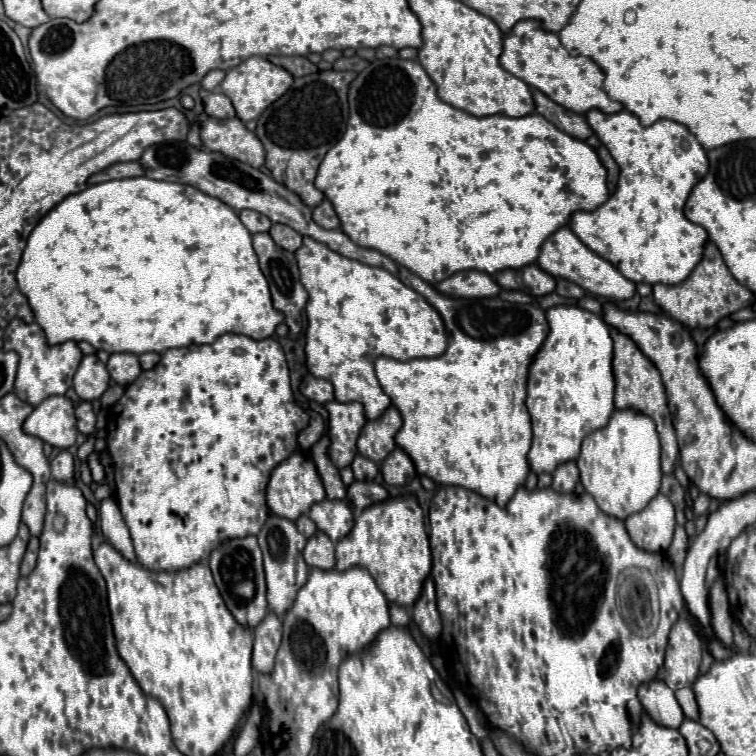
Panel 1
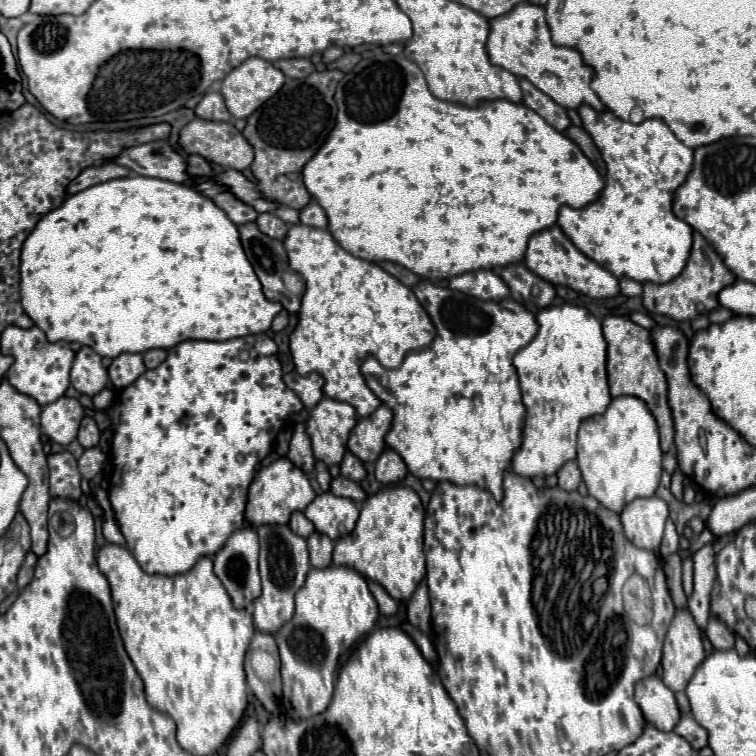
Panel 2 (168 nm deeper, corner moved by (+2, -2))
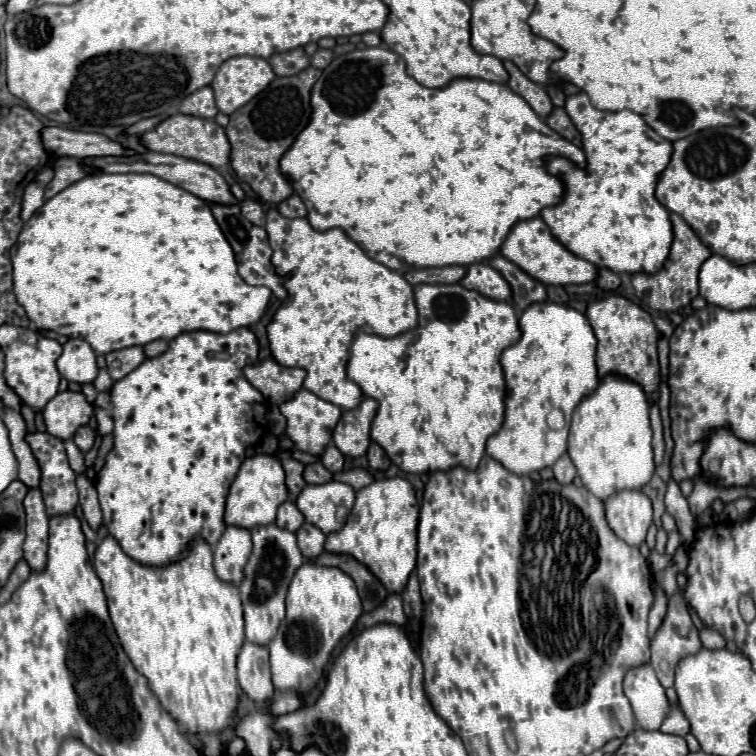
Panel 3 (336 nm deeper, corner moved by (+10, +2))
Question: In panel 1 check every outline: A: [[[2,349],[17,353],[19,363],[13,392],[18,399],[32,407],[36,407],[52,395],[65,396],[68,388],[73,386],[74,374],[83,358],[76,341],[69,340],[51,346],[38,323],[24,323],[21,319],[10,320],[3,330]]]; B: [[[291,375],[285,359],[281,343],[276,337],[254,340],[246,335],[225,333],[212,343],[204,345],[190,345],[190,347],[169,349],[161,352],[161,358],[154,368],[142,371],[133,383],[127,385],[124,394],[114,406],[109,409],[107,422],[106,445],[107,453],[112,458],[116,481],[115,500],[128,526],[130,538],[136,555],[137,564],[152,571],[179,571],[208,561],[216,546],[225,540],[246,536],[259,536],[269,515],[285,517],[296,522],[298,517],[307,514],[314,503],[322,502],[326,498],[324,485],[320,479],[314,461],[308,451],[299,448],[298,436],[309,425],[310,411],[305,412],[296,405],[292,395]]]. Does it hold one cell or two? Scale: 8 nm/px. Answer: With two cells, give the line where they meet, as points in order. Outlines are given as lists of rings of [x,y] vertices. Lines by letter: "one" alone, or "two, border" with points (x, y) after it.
A: one
B: two, border (299, 449), (296, 449), (283, 460), (269, 476), (265, 490), (265, 500), (271, 513)

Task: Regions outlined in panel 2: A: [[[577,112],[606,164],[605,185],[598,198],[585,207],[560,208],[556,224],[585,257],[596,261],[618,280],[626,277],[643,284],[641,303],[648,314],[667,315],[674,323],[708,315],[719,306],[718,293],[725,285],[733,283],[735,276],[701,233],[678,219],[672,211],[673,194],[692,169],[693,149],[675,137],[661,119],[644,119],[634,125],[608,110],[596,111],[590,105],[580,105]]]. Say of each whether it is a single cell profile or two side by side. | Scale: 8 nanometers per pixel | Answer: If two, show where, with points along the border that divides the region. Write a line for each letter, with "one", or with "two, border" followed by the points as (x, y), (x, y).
A: two, border (693, 230), (688, 255), (680, 271), (670, 280), (663, 283), (646, 281), (643, 284)

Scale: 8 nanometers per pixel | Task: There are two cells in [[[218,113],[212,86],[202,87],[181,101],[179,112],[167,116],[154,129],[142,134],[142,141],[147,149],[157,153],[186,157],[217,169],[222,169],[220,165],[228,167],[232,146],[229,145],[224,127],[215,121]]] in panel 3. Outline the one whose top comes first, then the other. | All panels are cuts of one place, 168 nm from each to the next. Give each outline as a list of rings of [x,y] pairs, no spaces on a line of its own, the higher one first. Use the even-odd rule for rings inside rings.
[[[205,86],[197,89],[181,101],[179,112],[184,115],[215,119],[219,113],[216,106],[212,86]]]
[[[176,112],[172,116],[167,116],[154,129],[142,134],[142,141],[147,149],[157,153],[186,157],[209,164],[210,167],[217,169],[222,169],[220,165],[225,165],[226,167],[230,165],[232,146],[229,145],[224,127],[218,125],[215,119],[194,117]]]

